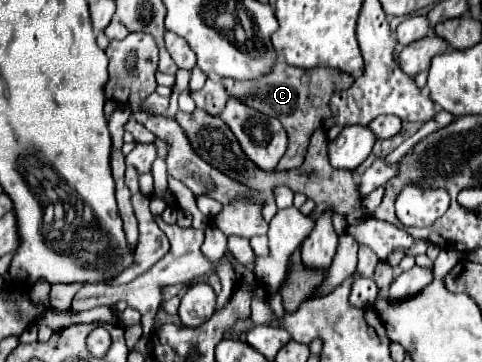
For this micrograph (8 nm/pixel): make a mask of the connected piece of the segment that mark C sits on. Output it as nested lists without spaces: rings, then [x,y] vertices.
[[[278,60],[274,66],[274,72],[260,80],[250,80],[250,82],[236,82],[236,80],[228,80],[228,78],[222,80],[222,84],[226,86],[230,96],[238,96],[250,108],[254,108],[262,114],[274,116],[282,122],[284,130],[288,132],[288,152],[278,162],[278,166],[276,166],[278,172],[302,166],[312,132],[322,124],[322,120],[326,116],[330,116],[328,102],[330,102],[332,94],[336,90],[346,90],[352,82],[354,82],[354,78],[350,78],[348,74],[334,70],[334,68],[302,70],[302,68],[294,68],[294,66],[286,64],[284,60]]]

